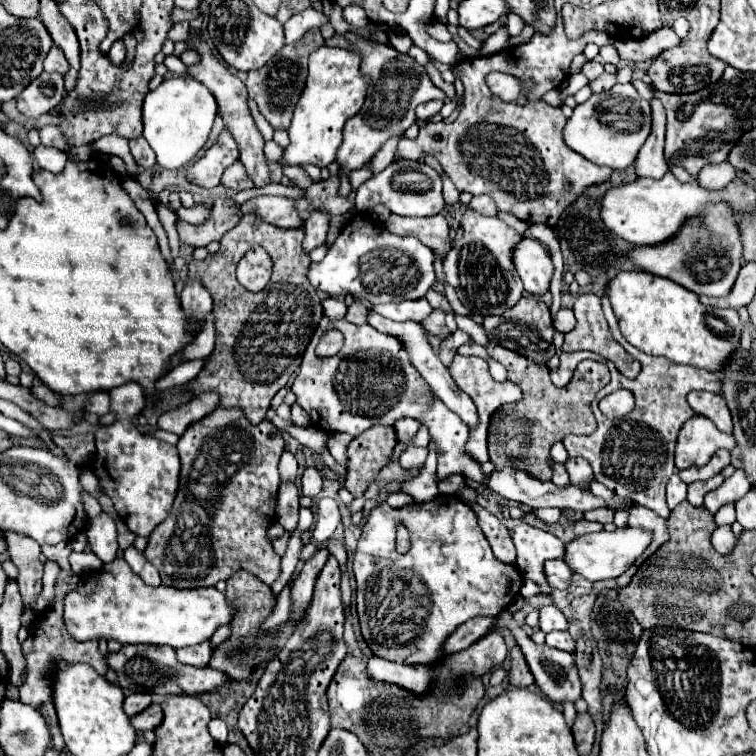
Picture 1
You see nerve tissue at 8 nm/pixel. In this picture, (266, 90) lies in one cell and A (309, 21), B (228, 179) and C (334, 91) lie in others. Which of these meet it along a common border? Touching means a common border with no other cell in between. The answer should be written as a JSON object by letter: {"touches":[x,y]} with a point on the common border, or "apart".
{"A":{"touches":[302,36]},"B":"apart","C":{"touches":[304,85]}}

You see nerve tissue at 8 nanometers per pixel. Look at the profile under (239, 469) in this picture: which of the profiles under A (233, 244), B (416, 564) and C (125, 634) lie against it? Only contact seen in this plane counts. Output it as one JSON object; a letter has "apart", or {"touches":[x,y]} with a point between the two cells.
{"A":{"touches":[244,414]},"B":"apart","C":{"touches":[186,588]}}

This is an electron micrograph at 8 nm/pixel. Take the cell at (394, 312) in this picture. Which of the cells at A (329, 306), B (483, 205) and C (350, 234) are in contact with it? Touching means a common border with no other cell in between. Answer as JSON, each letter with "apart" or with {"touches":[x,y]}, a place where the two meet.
{"A":"apart","B":"apart","C":{"touches":[397,301]}}

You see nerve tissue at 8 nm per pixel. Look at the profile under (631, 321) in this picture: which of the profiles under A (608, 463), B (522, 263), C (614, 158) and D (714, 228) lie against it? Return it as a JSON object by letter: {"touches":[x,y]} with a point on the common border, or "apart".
{"A":{"touches":[646,352]},"B":"apart","C":"apart","D":{"touches":[672,281]}}

